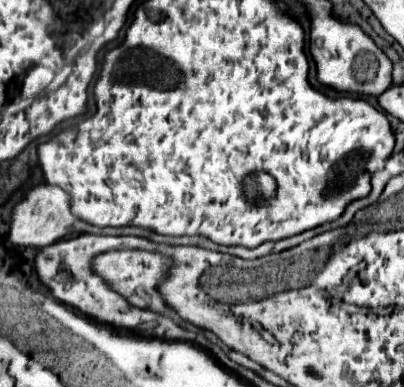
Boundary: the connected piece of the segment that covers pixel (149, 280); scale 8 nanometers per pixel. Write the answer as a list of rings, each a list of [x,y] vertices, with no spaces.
[[[110,250],[104,254],[98,254],[92,258],[92,272],[96,272],[96,276],[100,276],[104,282],[108,282],[112,286],[114,292],[118,292],[128,304],[136,306],[136,308],[148,308],[156,314],[164,314],[166,310],[160,308],[162,298],[156,290],[158,282],[162,280],[164,272],[168,268],[168,260],[164,260],[164,256],[154,254],[154,252],[144,252],[144,250]]]

